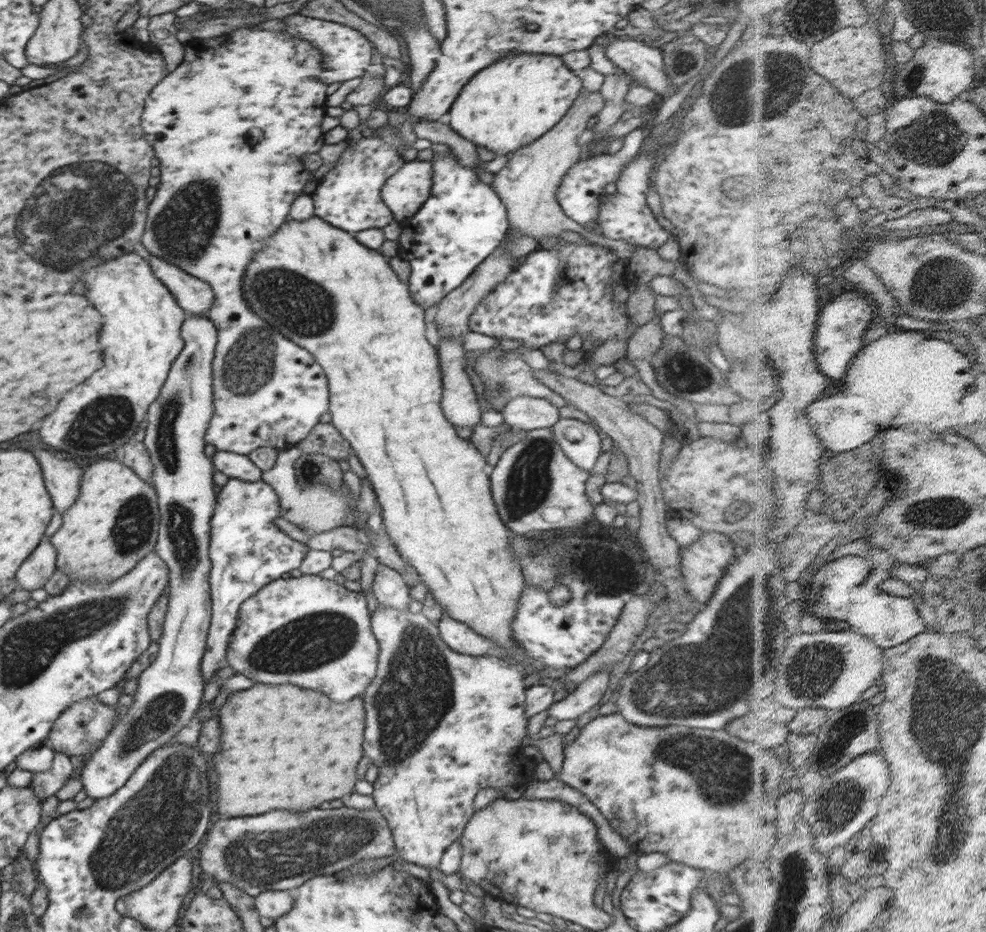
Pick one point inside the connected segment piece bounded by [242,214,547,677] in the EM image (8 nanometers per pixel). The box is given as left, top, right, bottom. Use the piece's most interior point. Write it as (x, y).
(358, 320)

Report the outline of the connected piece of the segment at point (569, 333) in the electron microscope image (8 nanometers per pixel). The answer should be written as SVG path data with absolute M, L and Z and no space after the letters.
M560 238L557 248L544 249L541 246L522 258L517 268L499 282L497 287L485 296L475 311L470 315L470 332L477 332L489 337L511 339L522 342L522 347L541 350L552 342L567 342L570 337L580 336L582 342L590 340L600 346L608 340L628 340L635 332L635 326L628 320L625 305L618 307L614 301L610 279L616 251L598 244L568 243Z

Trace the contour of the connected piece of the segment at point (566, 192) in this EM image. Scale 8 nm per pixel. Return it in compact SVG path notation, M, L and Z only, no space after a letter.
M642 127L628 132L626 135L622 148L616 154L604 152L596 154L590 158L584 157L579 160L574 166L571 166L563 176L562 182L559 184L557 190L557 201L560 203L562 210L572 220L578 224L585 225L597 218L600 208L600 203L607 195L605 186L609 182L615 182L618 178L619 172L636 156L636 154L643 151L645 147L644 134Z

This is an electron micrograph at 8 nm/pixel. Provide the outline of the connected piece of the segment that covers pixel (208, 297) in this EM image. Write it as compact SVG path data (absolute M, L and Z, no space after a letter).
M146 250L141 256L150 263L154 274L174 295L182 310L191 316L207 316L209 314L215 296L208 283Z

